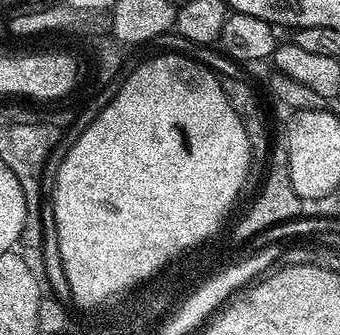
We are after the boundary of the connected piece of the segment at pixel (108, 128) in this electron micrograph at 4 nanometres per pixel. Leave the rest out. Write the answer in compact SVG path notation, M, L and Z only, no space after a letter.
M155 55L144 61L140 67L126 72L121 89L117 89L117 97L91 119L91 124L73 141L73 149L65 157L61 169L57 169L57 185L53 189L53 213L57 221L57 245L61 245L61 265L65 265L65 277L69 277L69 289L72 300L84 308L89 308L93 301L107 296L108 292L118 291L142 279L147 272L155 270L163 260L176 249L191 244L192 240L207 235L216 220L223 213L224 207L231 201L240 181L248 179L251 173L251 146L245 133L245 125L241 125L241 117L233 109L229 97L225 93L220 76L215 76L203 63L190 59L187 55Z

